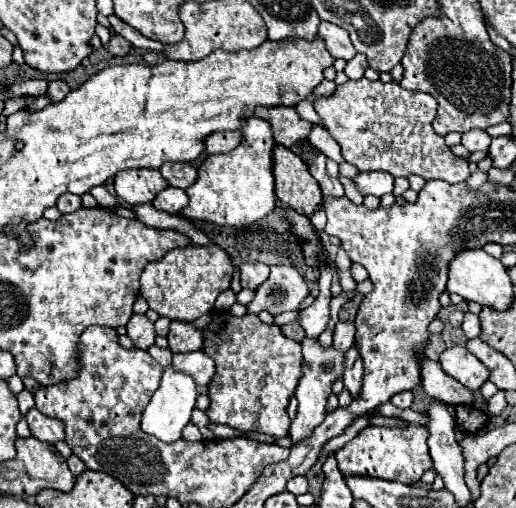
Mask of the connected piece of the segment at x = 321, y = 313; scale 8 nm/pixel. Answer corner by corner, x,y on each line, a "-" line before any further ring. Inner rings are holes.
322,268
320,272
320,278
318,278
318,284
320,284
320,294
318,298
314,300
312,306
300,310
300,320
302,320
302,328
306,332
306,338
312,338
316,340
324,330
326,330
326,324
328,324
328,318
330,318
330,282
332,282
332,276
334,276
334,270
332,268

